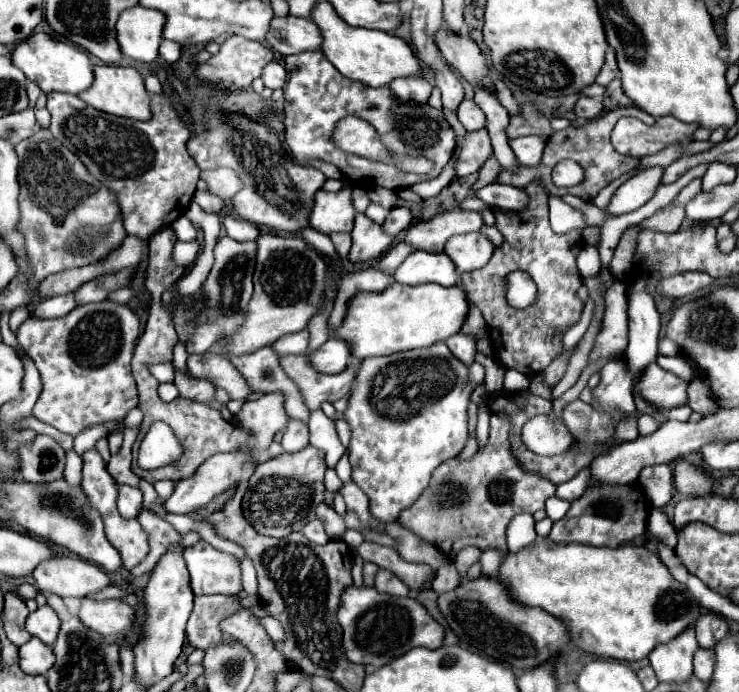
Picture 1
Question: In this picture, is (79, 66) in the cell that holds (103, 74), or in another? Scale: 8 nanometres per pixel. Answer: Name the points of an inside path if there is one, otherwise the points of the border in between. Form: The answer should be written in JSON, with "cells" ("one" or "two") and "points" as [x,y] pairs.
{"cells":"two","points":[[79,96],[79,94],[82,91],[88,89],[88,87],[90,87],[90,85],[92,85],[92,83],[94,82],[93,67]]}

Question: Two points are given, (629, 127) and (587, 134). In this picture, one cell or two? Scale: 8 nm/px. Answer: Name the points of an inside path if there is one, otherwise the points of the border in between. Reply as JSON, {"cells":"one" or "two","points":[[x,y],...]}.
{"cells":"two","points":[[641,158],[618,153],[611,142],[612,131],[616,123],[625,116],[638,118],[648,125],[653,125],[656,119]]}

